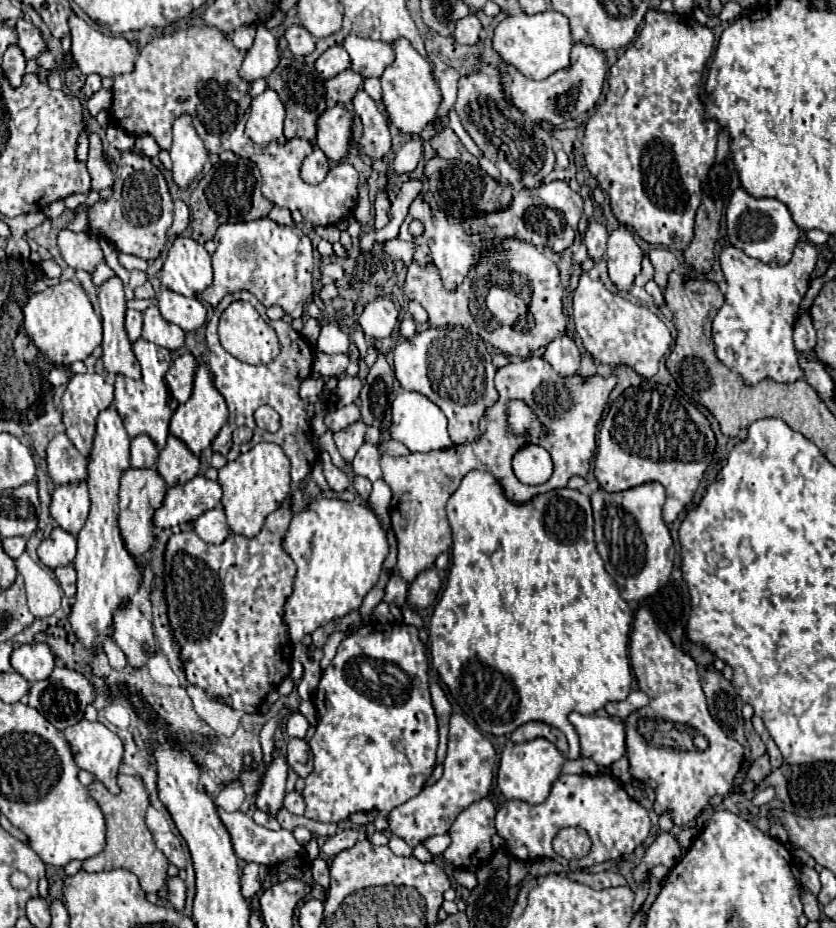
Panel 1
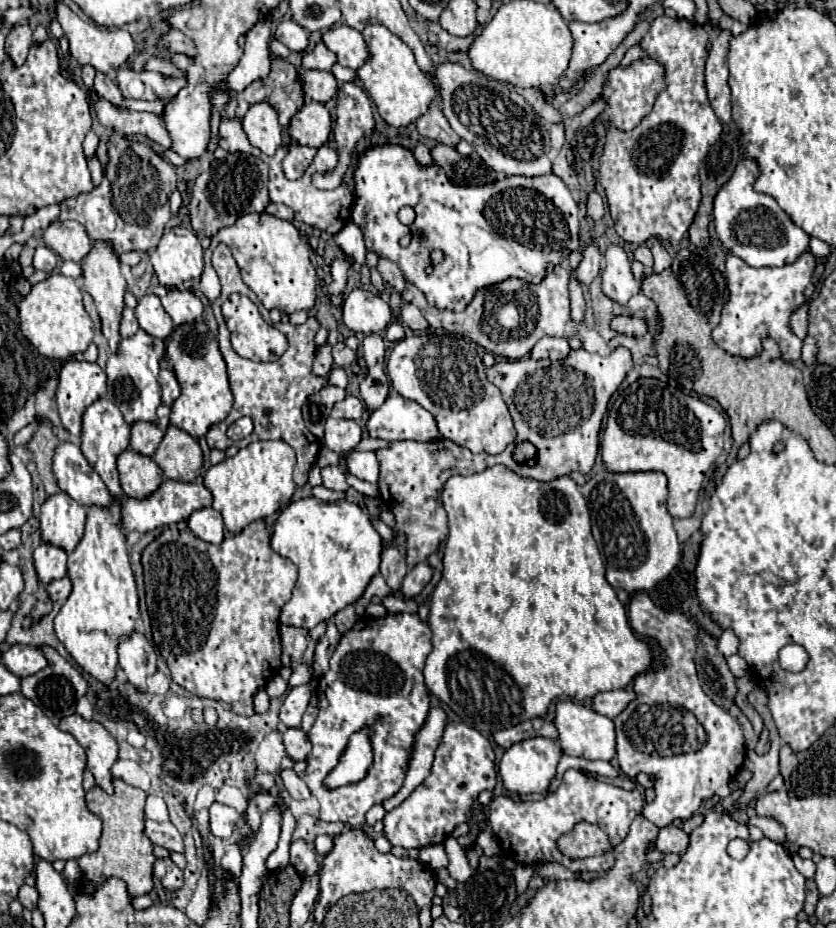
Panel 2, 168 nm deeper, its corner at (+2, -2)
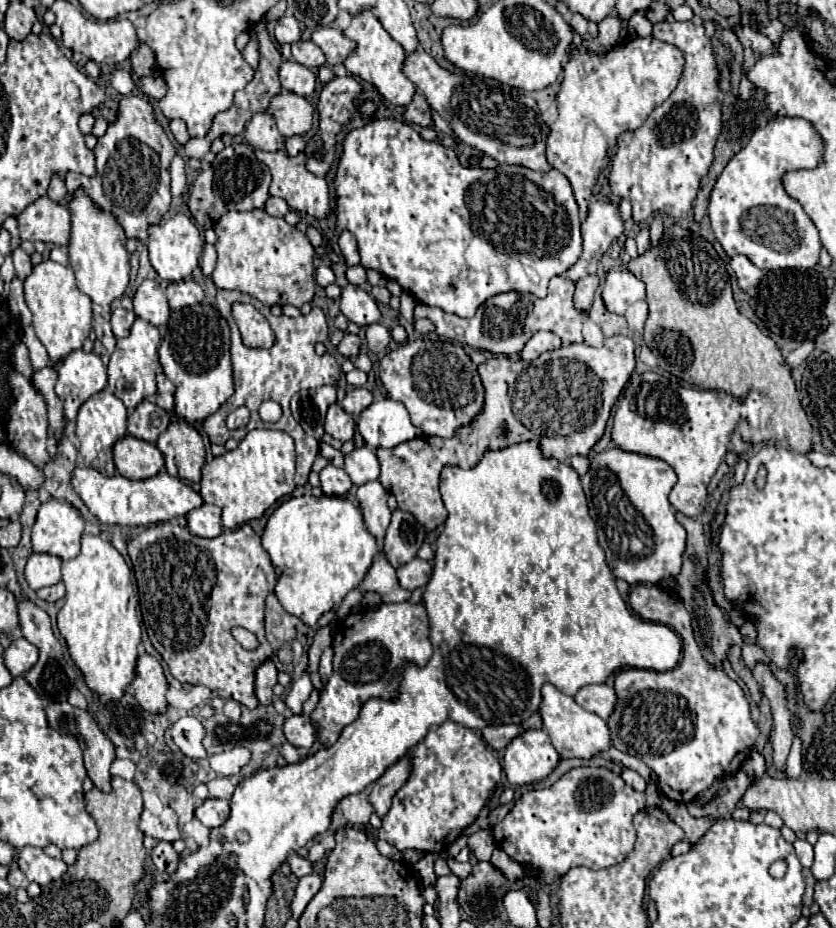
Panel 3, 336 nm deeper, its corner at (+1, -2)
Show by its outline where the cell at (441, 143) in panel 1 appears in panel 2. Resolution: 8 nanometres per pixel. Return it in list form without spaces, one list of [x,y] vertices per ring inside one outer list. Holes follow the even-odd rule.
[[[434,101],[430,103],[428,113],[416,121],[416,129],[422,137],[434,139],[436,143],[442,143],[448,147],[456,147],[460,143],[460,137],[452,131],[448,119],[442,115],[438,103],[434,103]]]

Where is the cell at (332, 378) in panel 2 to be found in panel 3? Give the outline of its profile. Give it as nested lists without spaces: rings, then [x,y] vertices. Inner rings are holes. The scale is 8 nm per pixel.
[[[341,383],[337,388],[337,401],[333,405],[329,405],[327,419],[325,419],[325,431],[333,439],[339,439],[341,443],[353,439],[353,433],[355,433],[355,417],[347,415],[347,411],[343,411],[343,407],[341,407],[341,401],[345,395],[346,391]]]

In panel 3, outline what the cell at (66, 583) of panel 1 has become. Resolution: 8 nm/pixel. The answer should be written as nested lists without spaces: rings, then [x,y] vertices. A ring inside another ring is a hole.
[[[59,581],[59,583],[55,583],[55,585],[49,585],[49,587],[39,589],[37,595],[39,595],[39,599],[43,599],[43,601],[57,601],[57,599],[61,599],[61,597],[65,595],[65,585]]]

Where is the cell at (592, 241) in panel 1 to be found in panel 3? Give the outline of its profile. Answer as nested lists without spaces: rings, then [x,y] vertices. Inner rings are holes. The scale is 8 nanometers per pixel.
[[[587,275],[575,285],[575,309],[577,311],[589,311],[593,305],[593,295],[599,287],[599,279],[595,275]]]

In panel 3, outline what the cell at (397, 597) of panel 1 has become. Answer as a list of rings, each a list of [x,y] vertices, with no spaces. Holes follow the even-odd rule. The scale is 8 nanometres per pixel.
[[[393,511],[391,523],[387,527],[383,551],[387,553],[393,567],[401,567],[417,555],[425,539],[425,527],[407,511]]]

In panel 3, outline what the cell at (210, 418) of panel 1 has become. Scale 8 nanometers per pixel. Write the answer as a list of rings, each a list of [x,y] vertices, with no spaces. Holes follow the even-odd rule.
[[[207,303],[173,311],[167,321],[167,333],[159,345],[159,361],[165,375],[177,385],[175,413],[185,421],[203,421],[215,413],[234,392],[229,325],[219,311]]]

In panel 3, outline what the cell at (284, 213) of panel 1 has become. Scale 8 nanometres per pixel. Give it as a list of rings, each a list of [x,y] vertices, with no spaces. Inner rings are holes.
[[[269,197],[267,203],[265,203],[265,211],[267,211],[269,215],[273,215],[273,217],[283,217],[283,215],[289,211],[289,207],[287,207],[287,203],[285,203],[283,199],[279,199],[279,197]]]

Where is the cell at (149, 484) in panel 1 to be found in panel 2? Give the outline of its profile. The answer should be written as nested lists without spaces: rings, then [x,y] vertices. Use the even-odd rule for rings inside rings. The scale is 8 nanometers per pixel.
[[[130,449],[120,453],[118,457],[118,471],[120,483],[126,497],[132,499],[146,499],[162,485],[162,469],[144,455],[138,455]]]

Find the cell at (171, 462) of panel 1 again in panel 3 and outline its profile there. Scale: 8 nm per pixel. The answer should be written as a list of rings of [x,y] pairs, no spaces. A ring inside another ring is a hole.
[[[171,421],[167,431],[159,435],[157,447],[163,453],[165,469],[171,477],[177,477],[177,479],[187,481],[187,483],[199,483],[201,481],[201,469],[205,465],[205,445],[203,445],[199,431],[193,425],[189,425],[185,421]]]

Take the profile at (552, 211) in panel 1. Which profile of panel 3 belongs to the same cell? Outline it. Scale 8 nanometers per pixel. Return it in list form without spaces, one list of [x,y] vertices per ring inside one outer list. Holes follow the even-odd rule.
[[[389,117],[375,119],[375,121],[367,123],[365,127],[353,129],[347,133],[347,137],[343,139],[341,157],[339,157],[333,185],[335,185],[335,195],[337,195],[335,197],[335,233],[339,235],[345,229],[351,231],[351,235],[357,241],[359,255],[361,255],[361,267],[373,269],[373,271],[381,273],[381,277],[397,281],[403,287],[403,291],[407,291],[409,295],[415,297],[415,301],[425,303],[429,307],[441,307],[443,311],[457,313],[459,317],[473,317],[481,303],[485,303],[489,297],[505,293],[505,291],[531,293],[535,297],[547,295],[549,281],[555,275],[563,275],[571,265],[575,265],[575,261],[581,255],[581,241],[583,239],[579,233],[579,225],[581,225],[579,209],[577,209],[577,203],[575,203],[575,197],[571,191],[571,183],[563,173],[559,173],[555,169],[551,169],[547,173],[531,171],[531,169],[521,167],[521,165],[499,165],[495,169],[463,167],[459,163],[457,153],[451,147],[445,147],[439,141],[425,141],[411,125],[389,119]],[[457,217],[471,231],[471,237],[467,237],[465,245],[457,245]]]

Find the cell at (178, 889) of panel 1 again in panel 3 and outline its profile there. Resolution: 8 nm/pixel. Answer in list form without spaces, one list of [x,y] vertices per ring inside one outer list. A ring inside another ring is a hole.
[[[157,841],[157,845],[151,851],[151,859],[153,859],[159,873],[171,875],[177,869],[179,855],[175,853],[175,849],[173,849],[173,845],[169,841]]]

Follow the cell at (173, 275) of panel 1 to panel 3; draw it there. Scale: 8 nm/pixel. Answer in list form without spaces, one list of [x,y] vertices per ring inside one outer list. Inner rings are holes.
[[[177,213],[169,217],[167,221],[149,227],[147,247],[149,247],[149,261],[155,267],[155,271],[159,273],[159,277],[173,283],[173,281],[191,277],[193,269],[199,265],[199,257],[203,251],[203,239],[201,239],[199,229],[193,225],[193,221],[187,215]]]

